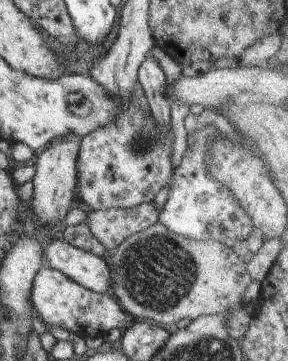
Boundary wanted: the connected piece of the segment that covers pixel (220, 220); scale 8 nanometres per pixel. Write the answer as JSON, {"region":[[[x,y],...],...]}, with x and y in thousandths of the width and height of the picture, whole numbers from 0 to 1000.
{"region":[[[719,349],[670,374],[649,374],[649,413],[601,479],[594,518],[545,615],[635,657],[743,662],[802,684],[819,662],[854,662],[878,623],[837,548],[806,537],[771,507],[733,496],[705,457],[722,396],[747,371],[747,355]]]}

